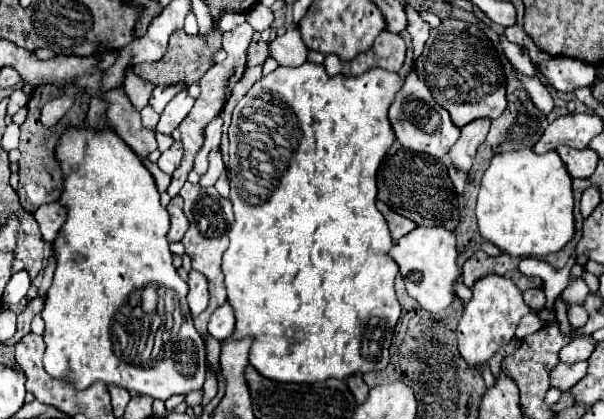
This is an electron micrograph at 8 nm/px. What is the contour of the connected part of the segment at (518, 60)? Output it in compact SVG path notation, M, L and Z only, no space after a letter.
M504 35L499 36L499 42L504 55L511 62L511 64L521 73L527 76L535 76L536 70L532 61L528 58L528 53L520 48L520 46L513 44L506 40Z

